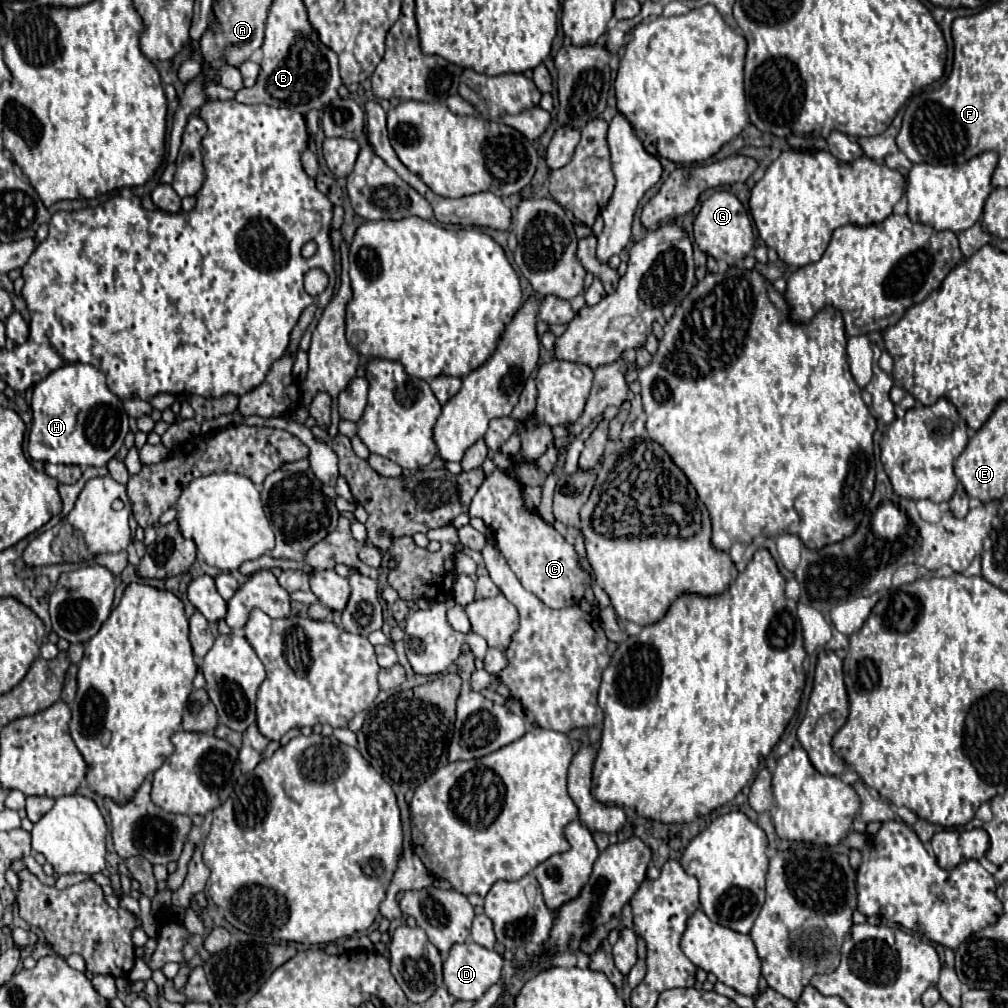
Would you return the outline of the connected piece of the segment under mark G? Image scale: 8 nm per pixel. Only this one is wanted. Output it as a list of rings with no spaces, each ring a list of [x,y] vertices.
[[[714,192],[708,200],[704,200],[694,220],[694,240],[702,252],[714,256],[716,260],[724,260],[728,266],[742,260],[754,248],[752,222],[742,202],[730,192]]]

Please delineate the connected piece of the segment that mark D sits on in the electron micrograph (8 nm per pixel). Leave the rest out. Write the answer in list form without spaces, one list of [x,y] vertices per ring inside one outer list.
[[[472,940],[464,942],[464,944],[456,944],[452,946],[446,962],[444,962],[444,984],[448,988],[448,992],[456,998],[456,1000],[480,1000],[484,996],[484,992],[494,986],[500,976],[502,976],[502,968],[504,968],[504,958],[494,952],[488,950]]]

